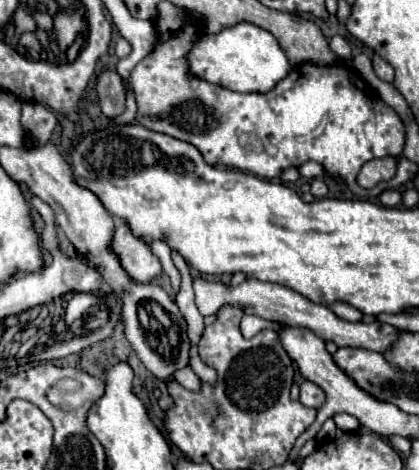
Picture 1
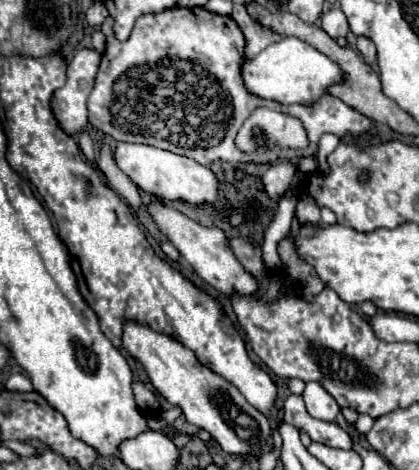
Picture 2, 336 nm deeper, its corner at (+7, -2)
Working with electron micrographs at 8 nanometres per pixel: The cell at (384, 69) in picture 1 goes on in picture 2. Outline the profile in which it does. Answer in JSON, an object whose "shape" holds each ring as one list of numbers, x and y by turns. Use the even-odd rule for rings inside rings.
{"shape":[[359,36,357,38,357,48,359,48,359,52,361,52,361,56,363,56,363,60,367,64,373,64,375,62,375,44,369,38]]}

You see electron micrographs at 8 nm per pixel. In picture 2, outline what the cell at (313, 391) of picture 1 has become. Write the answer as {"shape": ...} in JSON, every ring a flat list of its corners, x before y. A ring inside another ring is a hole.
{"shape":[[307,382,305,390,303,390,303,400,305,400,307,412,319,420,333,422,335,416,341,412,335,398,317,382]]}

